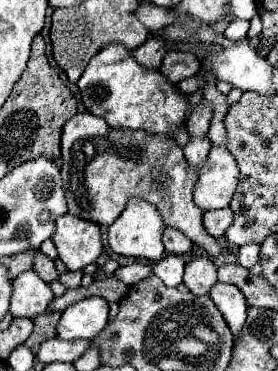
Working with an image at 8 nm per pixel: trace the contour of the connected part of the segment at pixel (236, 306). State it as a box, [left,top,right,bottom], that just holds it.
[209,282,247,338]

